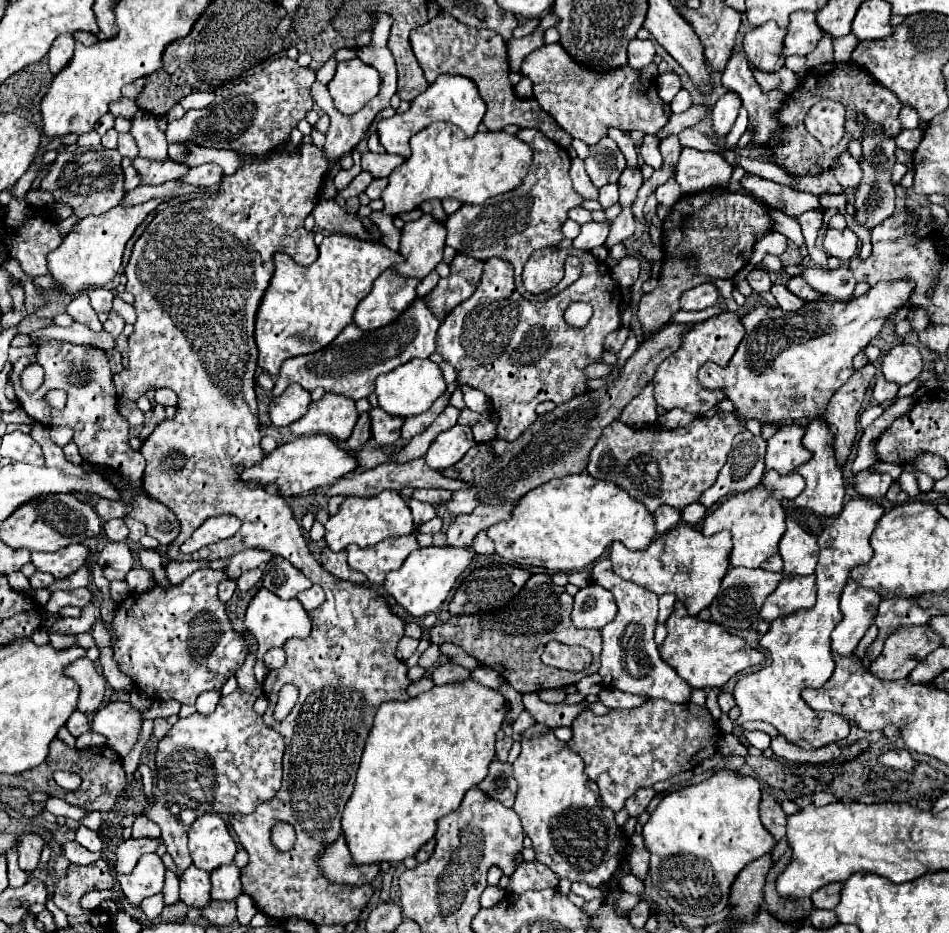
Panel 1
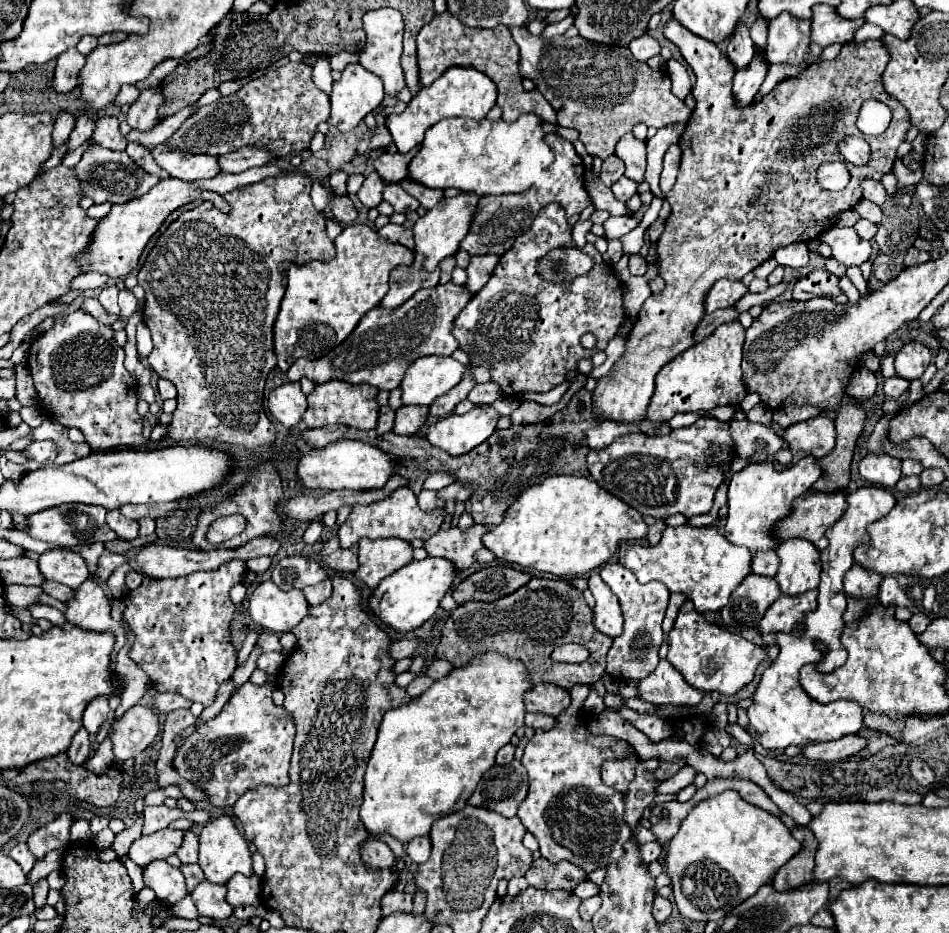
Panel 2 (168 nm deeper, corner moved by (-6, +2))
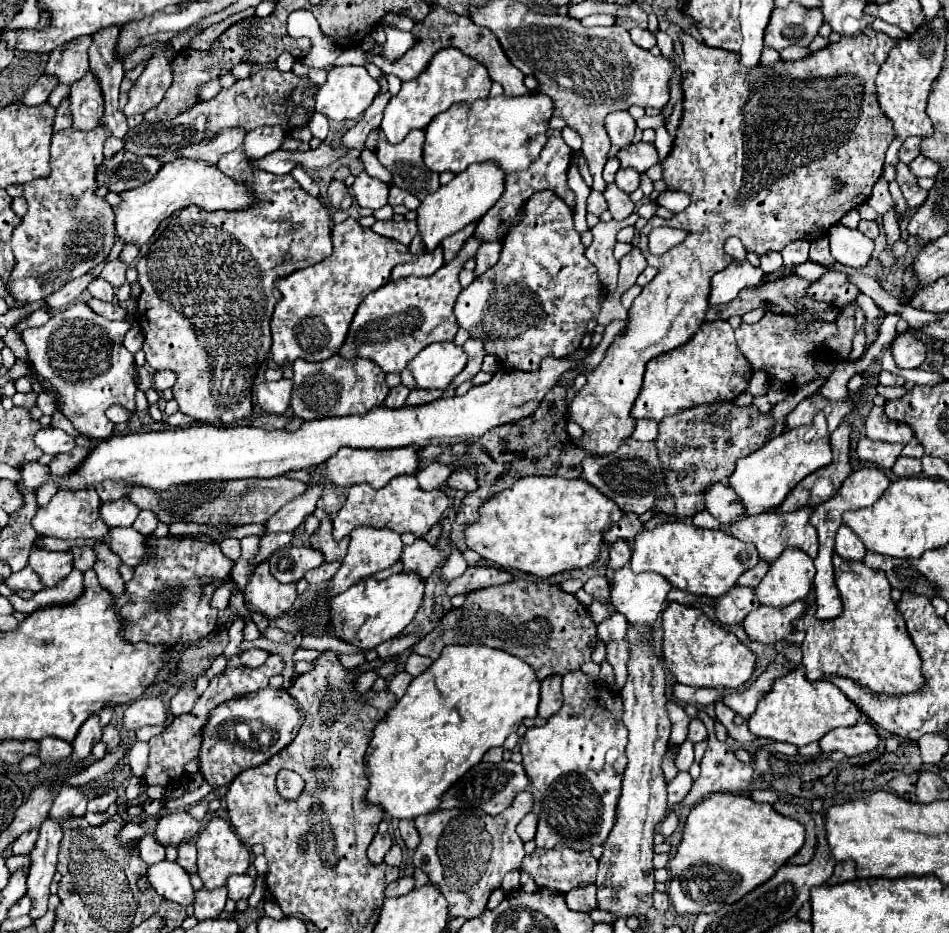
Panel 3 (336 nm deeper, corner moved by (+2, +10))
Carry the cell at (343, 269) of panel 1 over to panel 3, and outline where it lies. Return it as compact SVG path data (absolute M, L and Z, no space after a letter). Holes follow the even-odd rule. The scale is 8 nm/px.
M352 217L334 225L332 243L334 251L328 259L276 281L282 299L272 315L272 359L280 367L292 365L298 357L324 361L336 355L362 299L386 285L396 265L416 259L406 245L362 227Z

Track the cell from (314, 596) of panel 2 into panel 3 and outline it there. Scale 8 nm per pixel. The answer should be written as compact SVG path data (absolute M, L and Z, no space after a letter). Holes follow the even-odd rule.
M332 561L332 563L322 563L320 567L316 567L316 569L308 571L304 579L306 579L310 585L318 585L318 583L324 583L324 581L332 579L332 577L334 577L334 573L336 573L338 569L340 569L340 563L338 563L338 561Z

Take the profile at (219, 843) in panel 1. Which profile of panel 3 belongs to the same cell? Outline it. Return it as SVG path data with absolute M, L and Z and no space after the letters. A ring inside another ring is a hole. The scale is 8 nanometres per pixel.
M212 819L206 829L196 839L198 847L198 875L204 881L206 889L218 889L226 885L226 879L234 873L246 873L250 865L250 851L232 831L232 827L224 819Z

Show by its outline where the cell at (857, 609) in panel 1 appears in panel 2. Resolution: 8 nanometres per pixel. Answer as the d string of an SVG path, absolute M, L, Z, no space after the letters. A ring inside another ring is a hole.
M852 565L852 569L844 575L844 593L852 599L862 601L874 601L878 597L882 577L876 577L876 573L868 573L868 569L862 569L860 565Z

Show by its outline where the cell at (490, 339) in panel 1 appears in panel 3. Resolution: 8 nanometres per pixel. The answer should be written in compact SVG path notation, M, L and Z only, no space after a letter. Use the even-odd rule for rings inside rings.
M552 191L534 193L526 201L524 221L502 241L500 261L460 293L454 307L458 325L468 329L470 337L482 339L488 353L498 357L506 369L532 371L548 353L556 357L572 355L580 349L588 321L598 315L598 297L602 293L596 267L586 259L584 251L580 233L574 229L572 209Z

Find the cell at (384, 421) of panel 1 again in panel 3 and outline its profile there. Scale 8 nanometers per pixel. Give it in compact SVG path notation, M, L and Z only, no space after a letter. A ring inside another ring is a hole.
M414 389L414 391L410 391L406 405L422 405L422 403L430 403L430 401L434 401L434 399L442 397L442 395L444 395L444 391L432 391L432 389Z

